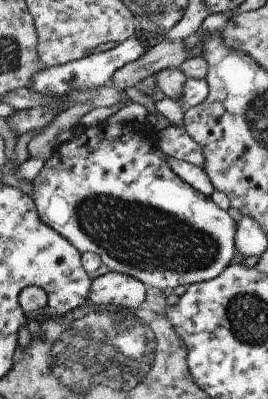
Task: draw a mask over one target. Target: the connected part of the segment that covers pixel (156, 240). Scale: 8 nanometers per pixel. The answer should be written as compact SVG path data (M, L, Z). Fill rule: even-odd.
M105 120L97 125L79 125L73 132L73 138L61 142L53 153L53 156L44 162L45 166L37 174L33 182L35 207L41 222L53 228L61 234L79 253L97 254L110 271L122 273L143 282L147 288L157 288L164 291L166 288L176 289L178 286L193 285L215 279L230 266L231 260L235 258L234 237L237 225L229 212L221 210L210 197L204 196L188 186L179 176L171 170L167 164L167 156L159 149L158 142L153 138L147 138L138 134L127 124L121 122L108 122Z

